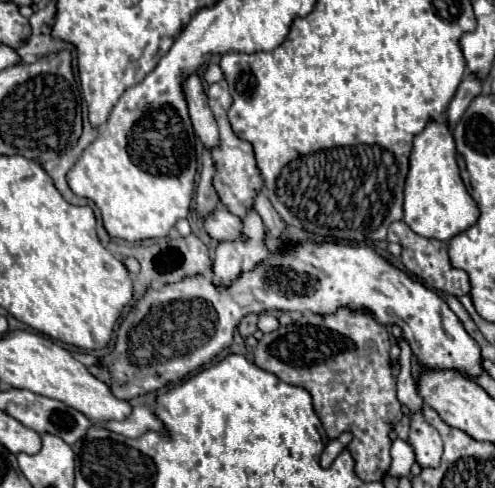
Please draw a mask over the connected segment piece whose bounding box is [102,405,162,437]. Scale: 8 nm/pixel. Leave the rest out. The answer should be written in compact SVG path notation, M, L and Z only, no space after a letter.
M136 405L130 413L130 417L126 417L124 421L106 421L102 423L106 429L120 433L124 437L140 437L142 433L154 429L160 431L160 421L154 417L152 409L146 405Z

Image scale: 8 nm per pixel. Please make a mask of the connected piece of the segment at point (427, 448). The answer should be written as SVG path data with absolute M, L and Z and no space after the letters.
M412 413L412 425L410 425L410 441L416 453L416 461L422 467L434 467L440 461L442 455L442 439L434 427L430 427L424 417L418 413Z

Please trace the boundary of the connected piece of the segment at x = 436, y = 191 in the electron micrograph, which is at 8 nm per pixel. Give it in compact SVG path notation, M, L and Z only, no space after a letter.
M430 119L426 129L414 139L404 187L404 221L420 237L432 237L440 241L448 241L478 221L478 205L460 179L456 143L446 121Z

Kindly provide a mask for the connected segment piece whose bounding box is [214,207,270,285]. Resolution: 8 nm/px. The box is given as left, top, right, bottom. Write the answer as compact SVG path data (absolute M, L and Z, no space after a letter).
M250 207L246 217L242 217L242 235L244 239L218 243L214 257L214 283L228 285L270 255L266 247L264 221L254 207Z

